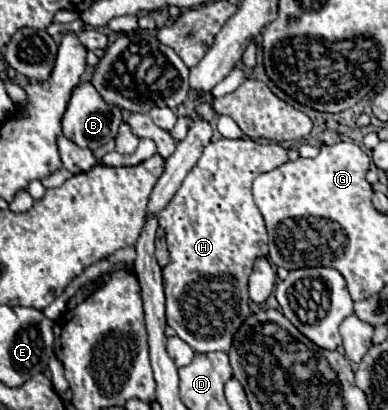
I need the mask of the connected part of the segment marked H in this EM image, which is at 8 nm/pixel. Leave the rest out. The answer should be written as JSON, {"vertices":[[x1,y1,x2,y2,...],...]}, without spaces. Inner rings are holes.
{"vertices":[[219,138,205,146,203,156,195,168,187,174,181,190,175,194,173,202,159,214,159,222,167,232,169,264,163,270,165,298,167,298,167,324,185,340,195,352,207,354,215,350,227,352,233,334,239,330,241,322,251,314,247,278,253,268,253,258,267,254,267,230,265,220,251,196,251,184,261,172,269,172,287,162,287,150,275,142,259,144,251,138,227,140]]}

